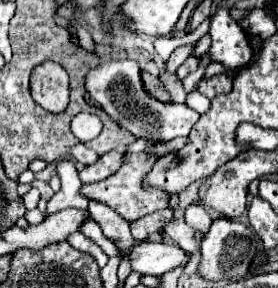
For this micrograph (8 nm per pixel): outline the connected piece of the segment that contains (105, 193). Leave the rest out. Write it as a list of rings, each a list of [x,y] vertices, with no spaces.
[[[146,152],[126,154],[124,166],[112,178],[106,178],[96,184],[86,184],[84,194],[88,194],[90,200],[100,200],[100,202],[108,204],[112,210],[116,210],[120,216],[124,216],[128,222],[132,222],[148,212],[168,208],[168,198],[164,198],[164,194],[160,194],[158,190],[140,190],[140,178],[144,178],[144,174],[148,174],[154,160],[156,160],[156,156],[150,156]]]

